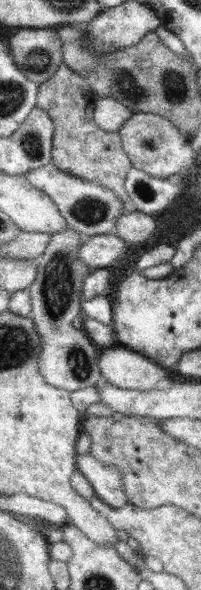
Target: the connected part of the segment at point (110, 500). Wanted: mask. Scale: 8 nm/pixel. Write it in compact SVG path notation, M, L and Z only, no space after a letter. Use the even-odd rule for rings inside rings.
M91 452L78 454L75 466L91 483L94 494L105 504L112 508L119 508L129 502L123 488L123 478L113 466L105 466L97 458L93 458Z

